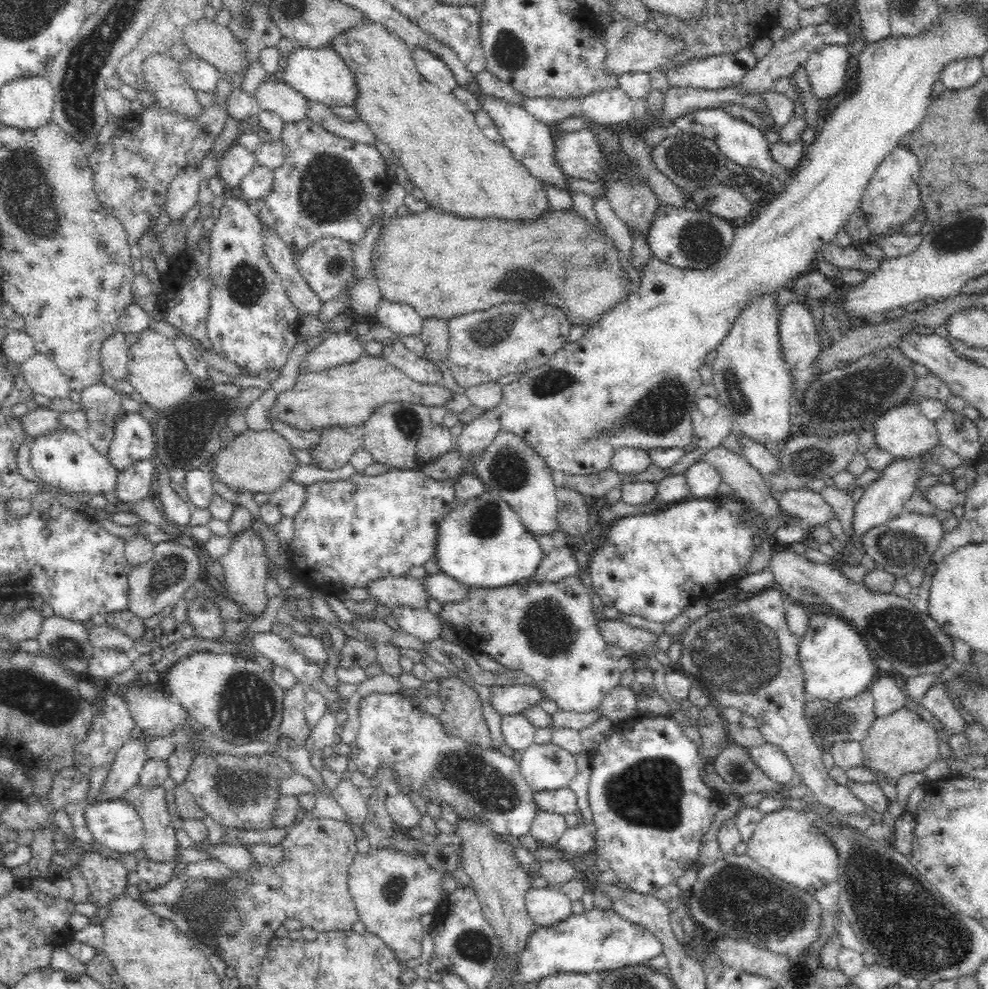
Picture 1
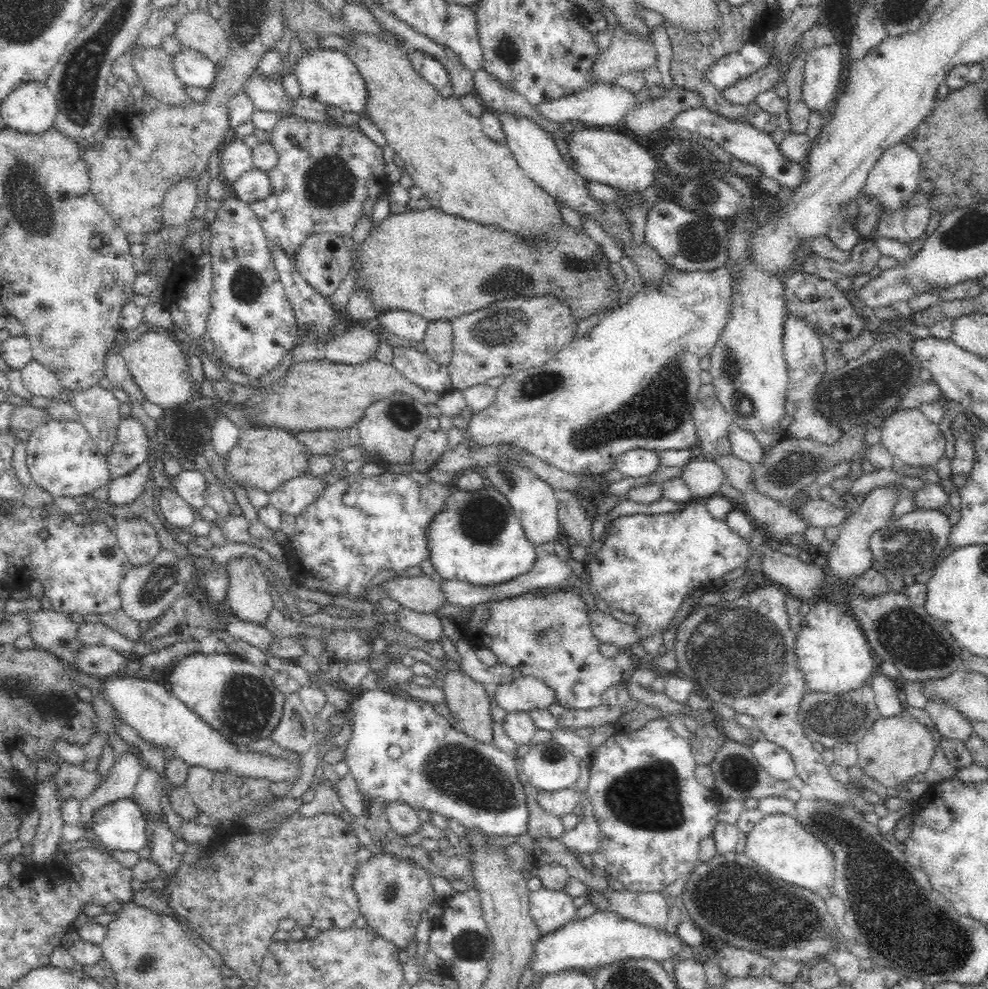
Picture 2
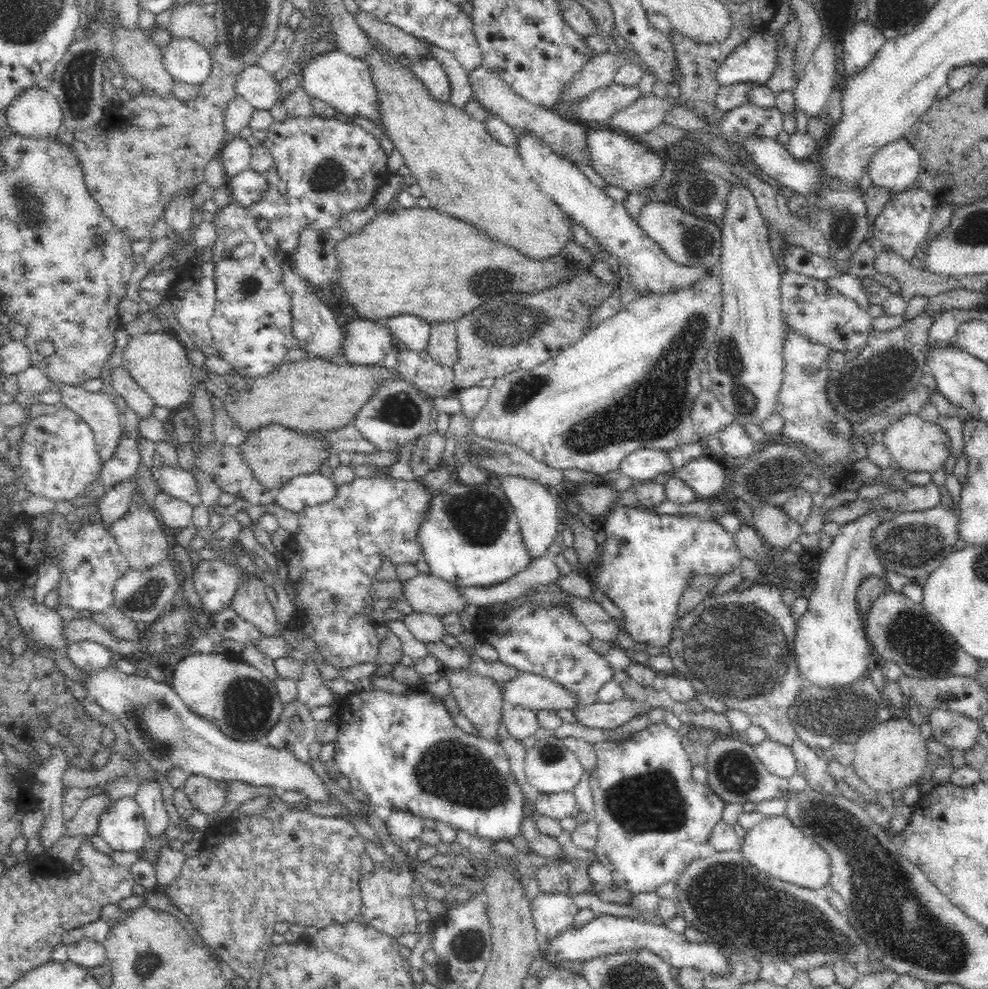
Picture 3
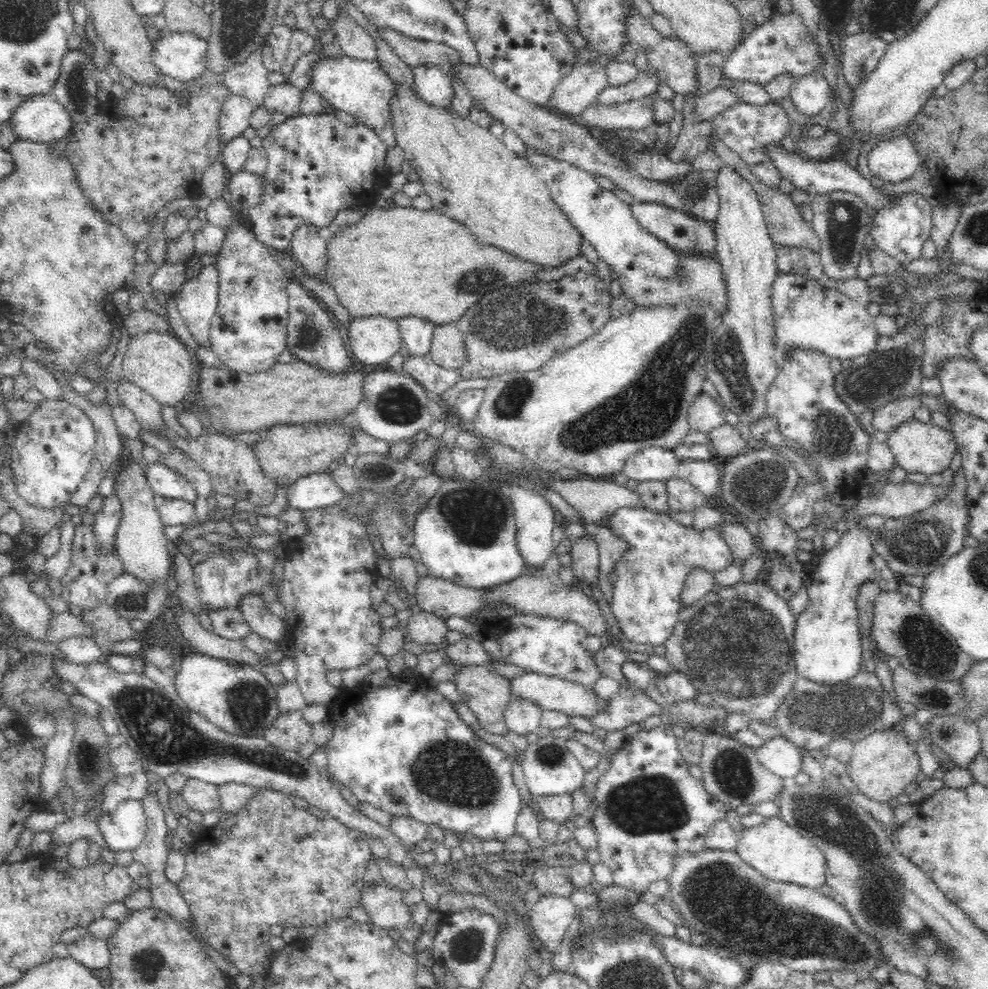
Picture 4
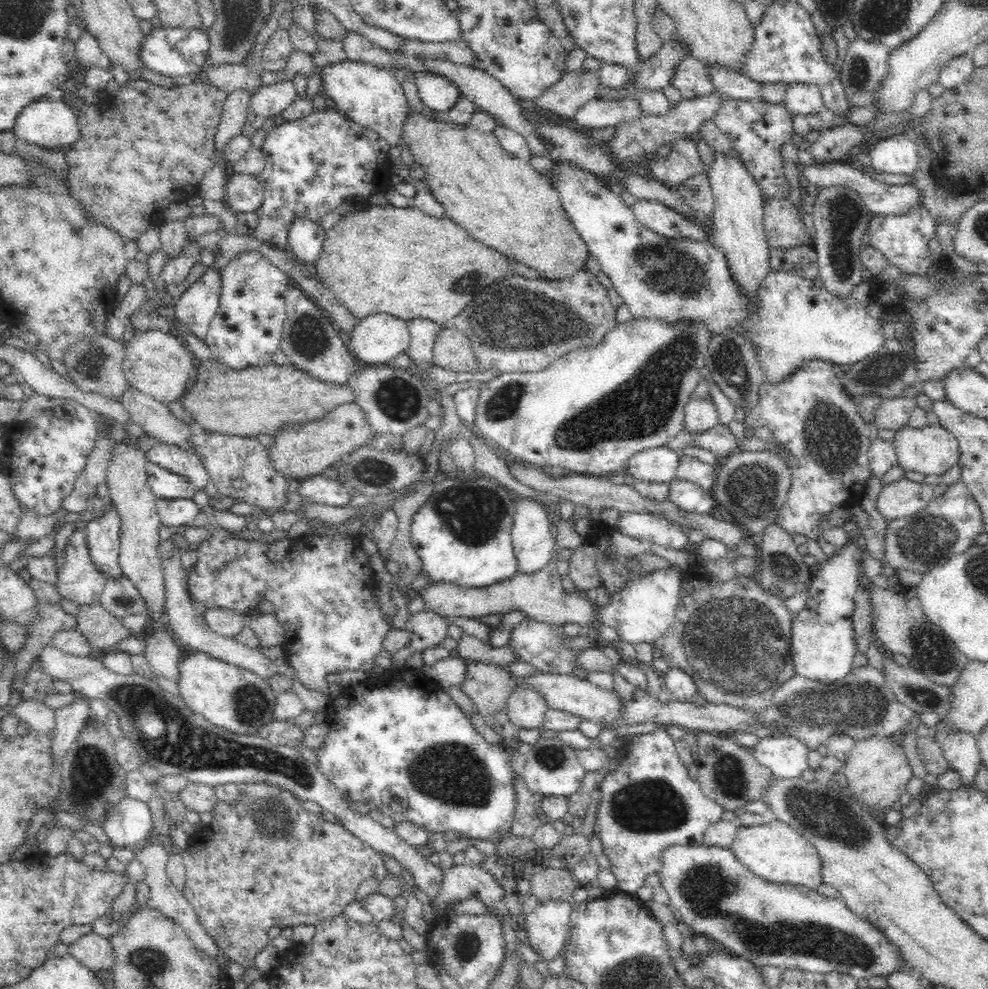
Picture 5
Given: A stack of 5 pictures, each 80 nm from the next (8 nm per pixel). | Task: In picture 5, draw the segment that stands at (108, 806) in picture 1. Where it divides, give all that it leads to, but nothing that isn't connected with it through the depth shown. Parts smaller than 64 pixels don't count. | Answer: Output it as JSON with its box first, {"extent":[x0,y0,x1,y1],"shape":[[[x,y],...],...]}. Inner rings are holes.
{"extent":[100,798,153,848],"shape":[[[122,798],[100,826],[114,848],[129,848],[143,843],[153,828],[152,813],[146,803]]]}

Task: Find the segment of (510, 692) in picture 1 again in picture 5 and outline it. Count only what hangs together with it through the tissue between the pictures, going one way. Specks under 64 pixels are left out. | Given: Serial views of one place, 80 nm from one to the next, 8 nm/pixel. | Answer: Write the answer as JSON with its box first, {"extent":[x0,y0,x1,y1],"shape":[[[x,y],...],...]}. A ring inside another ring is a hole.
{"extent":[520,673,622,725],"shape":[[[535,673],[528,675],[520,678],[520,685],[524,683],[530,687],[536,687],[536,690],[540,691],[548,709],[563,710],[564,712],[574,714],[584,720],[591,720],[600,725],[604,722],[620,720],[622,703],[621,698],[618,697],[618,693],[614,689],[606,691],[585,679],[558,673]]]}

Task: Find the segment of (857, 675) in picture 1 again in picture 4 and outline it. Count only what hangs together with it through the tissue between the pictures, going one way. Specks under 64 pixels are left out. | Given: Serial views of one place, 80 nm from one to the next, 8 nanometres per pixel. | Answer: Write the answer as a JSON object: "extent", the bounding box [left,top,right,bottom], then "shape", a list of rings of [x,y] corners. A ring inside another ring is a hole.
{"extent":[793,522,899,686],"shape":[[[858,522],[848,524],[848,528],[842,532],[838,543],[829,550],[823,550],[820,558],[816,559],[812,572],[812,584],[807,588],[808,601],[805,610],[795,619],[793,659],[797,666],[797,674],[810,681],[832,686],[849,678],[856,677],[861,672],[863,649],[861,646],[861,634],[858,626],[857,594],[859,586],[863,582],[873,580],[883,591],[899,590],[896,573],[892,571],[886,562],[874,551],[869,534],[872,529],[867,526],[860,527]]]}

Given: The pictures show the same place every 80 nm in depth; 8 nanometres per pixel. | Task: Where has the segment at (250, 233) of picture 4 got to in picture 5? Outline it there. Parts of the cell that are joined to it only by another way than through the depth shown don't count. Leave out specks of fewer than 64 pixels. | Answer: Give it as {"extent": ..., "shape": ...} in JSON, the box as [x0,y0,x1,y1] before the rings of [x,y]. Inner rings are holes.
{"extent":[205,250,293,370],"shape":[[[242,250],[240,254],[236,254],[236,258],[232,258],[222,270],[221,274],[221,297],[219,301],[219,308],[213,322],[209,325],[209,330],[207,333],[207,338],[205,344],[210,348],[212,352],[212,358],[216,362],[224,362],[228,367],[238,370],[244,370],[250,367],[266,366],[272,363],[272,357],[275,353],[280,351],[279,343],[282,340],[282,332],[284,322],[287,318],[287,303],[286,296],[289,292],[289,288],[293,286],[293,281],[284,273],[283,270],[280,270],[274,263],[271,263],[268,258],[263,254],[260,254],[256,250]]]}

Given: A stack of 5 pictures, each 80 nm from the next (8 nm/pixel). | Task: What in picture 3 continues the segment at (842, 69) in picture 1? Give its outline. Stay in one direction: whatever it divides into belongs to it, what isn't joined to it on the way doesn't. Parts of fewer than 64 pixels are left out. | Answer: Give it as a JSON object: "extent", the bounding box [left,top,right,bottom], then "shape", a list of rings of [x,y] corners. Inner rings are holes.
{"extent":[793,38,836,117],"shape":[[[823,38],[806,63],[804,76],[795,84],[793,97],[808,117],[819,116],[836,92],[836,55],[833,40]]]}

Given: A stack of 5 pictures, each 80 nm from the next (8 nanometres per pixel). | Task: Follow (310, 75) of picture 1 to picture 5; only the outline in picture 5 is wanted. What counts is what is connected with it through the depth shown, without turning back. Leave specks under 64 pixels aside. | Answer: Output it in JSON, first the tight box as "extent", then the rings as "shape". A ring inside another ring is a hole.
{"extent":[320,58,410,147],"shape":[[[346,58],[320,68],[320,81],[321,89],[349,119],[378,133],[390,147],[402,145],[401,134],[410,107],[390,69]]]}

